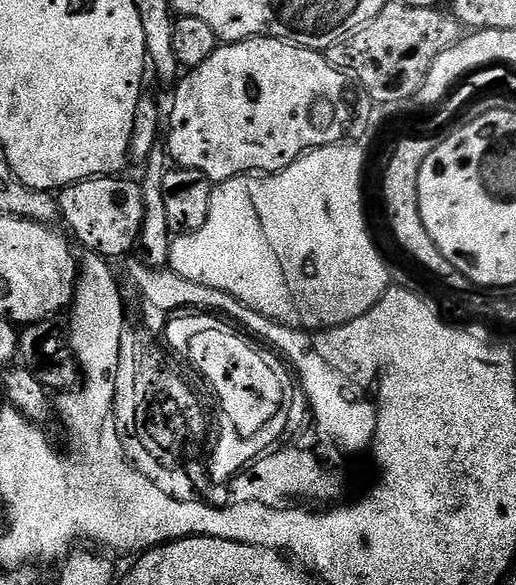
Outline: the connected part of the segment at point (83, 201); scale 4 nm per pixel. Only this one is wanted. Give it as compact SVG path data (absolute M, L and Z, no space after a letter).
M123 178L86 179L58 192L58 214L67 222L66 230L79 238L88 252L130 255L136 250L144 217L143 188L136 180Z

